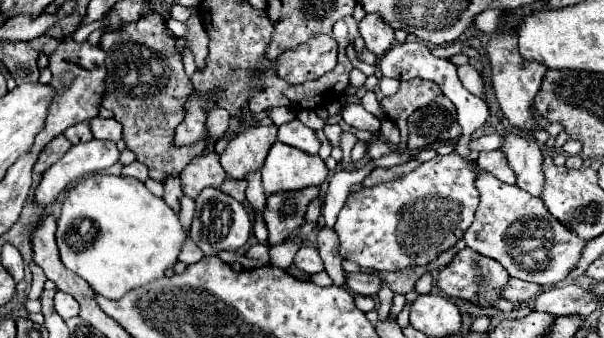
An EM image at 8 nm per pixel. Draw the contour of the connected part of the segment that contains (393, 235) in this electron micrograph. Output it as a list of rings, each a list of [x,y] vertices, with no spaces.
[[[450,153],[446,157],[434,157],[432,161],[426,161],[418,169],[394,181],[362,187],[358,193],[350,193],[334,225],[334,231],[340,237],[340,257],[376,271],[400,271],[432,263],[446,249],[454,247],[474,221],[474,211],[478,207],[478,189],[474,185],[476,177],[476,165],[468,163],[458,153]]]

